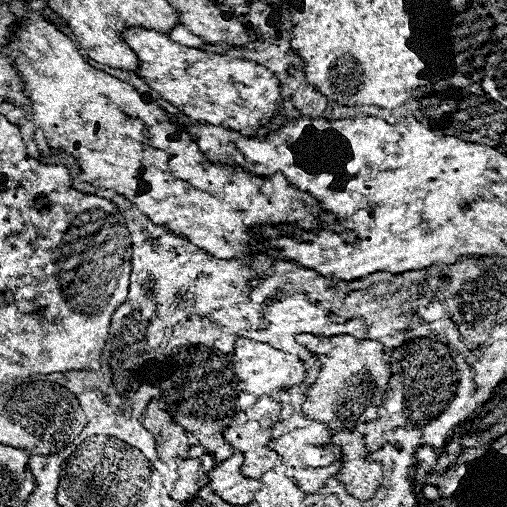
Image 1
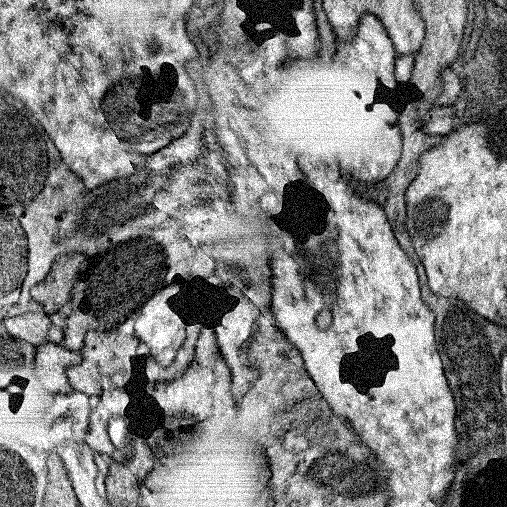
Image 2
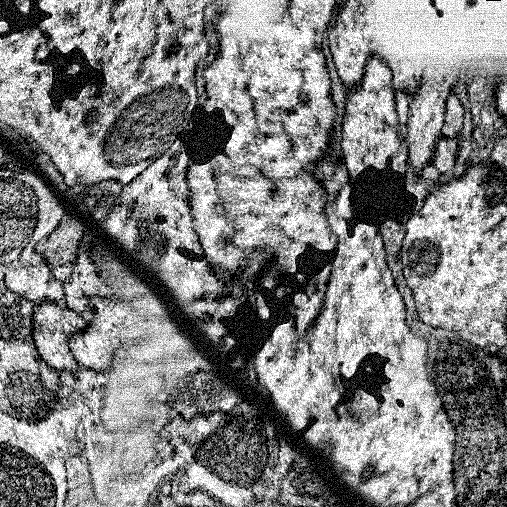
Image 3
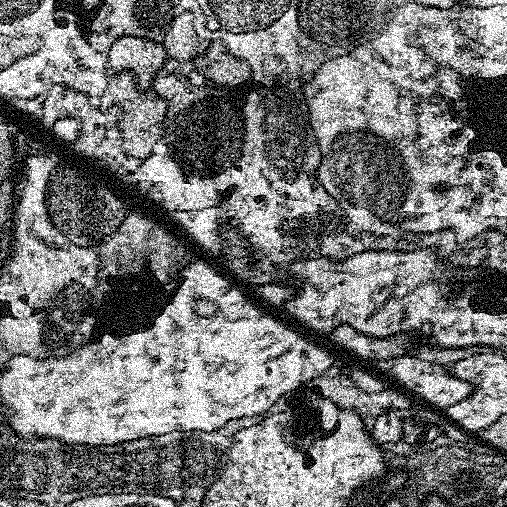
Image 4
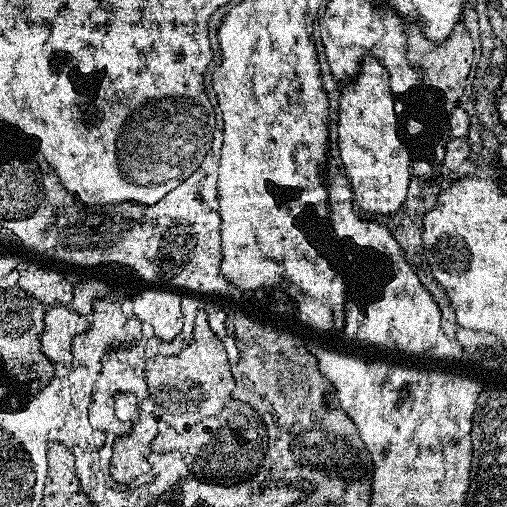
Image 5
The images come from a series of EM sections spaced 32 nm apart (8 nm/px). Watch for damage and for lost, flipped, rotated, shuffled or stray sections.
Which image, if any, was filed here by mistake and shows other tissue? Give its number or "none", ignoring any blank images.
none

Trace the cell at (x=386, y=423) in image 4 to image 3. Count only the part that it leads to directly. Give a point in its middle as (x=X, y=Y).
(x=446, y=151)

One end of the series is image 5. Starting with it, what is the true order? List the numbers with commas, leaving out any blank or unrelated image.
5, 3, 1, 2, 4

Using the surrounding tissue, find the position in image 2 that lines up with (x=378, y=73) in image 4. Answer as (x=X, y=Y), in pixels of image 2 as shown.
(x=65, y=108)

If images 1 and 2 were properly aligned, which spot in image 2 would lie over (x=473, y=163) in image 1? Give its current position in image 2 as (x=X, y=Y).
(x=429, y=389)

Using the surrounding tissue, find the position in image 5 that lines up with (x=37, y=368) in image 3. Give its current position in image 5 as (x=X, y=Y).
(x=36, y=360)

